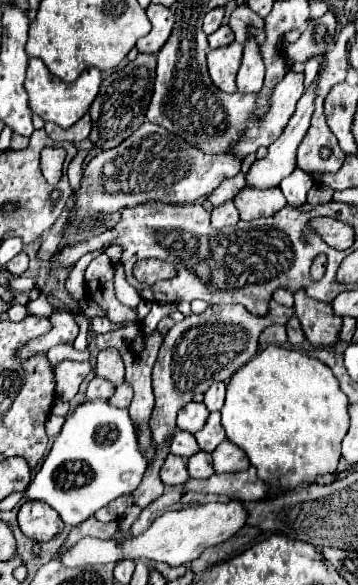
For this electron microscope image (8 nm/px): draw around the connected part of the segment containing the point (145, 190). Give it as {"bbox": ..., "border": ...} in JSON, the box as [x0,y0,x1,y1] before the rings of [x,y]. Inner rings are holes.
{"bbox":[68,121,242,229],"border":[[[144,121],[132,137],[114,149],[98,153],[82,171],[80,187],[72,193],[72,217],[68,229],[80,225],[84,217],[96,213],[116,213],[126,207],[136,207],[148,201],[162,201],[168,205],[192,203],[212,193],[224,179],[234,177],[240,171],[242,159],[232,153],[204,155],[164,127]]]}

